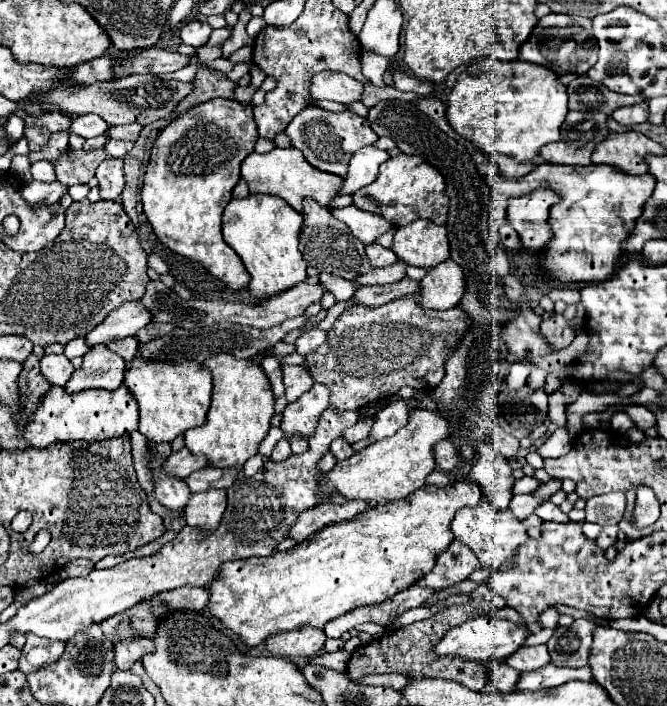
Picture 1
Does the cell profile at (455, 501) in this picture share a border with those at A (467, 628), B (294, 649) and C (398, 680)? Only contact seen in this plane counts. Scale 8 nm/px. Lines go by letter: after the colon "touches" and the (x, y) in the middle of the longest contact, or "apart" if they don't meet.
A: apart
B: touches (294, 629)
C: apart

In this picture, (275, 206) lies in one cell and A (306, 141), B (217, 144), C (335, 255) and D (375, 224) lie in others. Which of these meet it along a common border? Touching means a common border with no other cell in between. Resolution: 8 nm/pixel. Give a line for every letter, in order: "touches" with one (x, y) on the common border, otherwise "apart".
A: apart
B: touches (232, 247)
C: touches (298, 241)
D: apart

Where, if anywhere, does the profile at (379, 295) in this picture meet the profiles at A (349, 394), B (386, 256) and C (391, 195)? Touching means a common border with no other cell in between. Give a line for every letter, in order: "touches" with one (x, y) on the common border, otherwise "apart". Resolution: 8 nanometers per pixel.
A: touches (384, 303)
B: apart
C: apart

